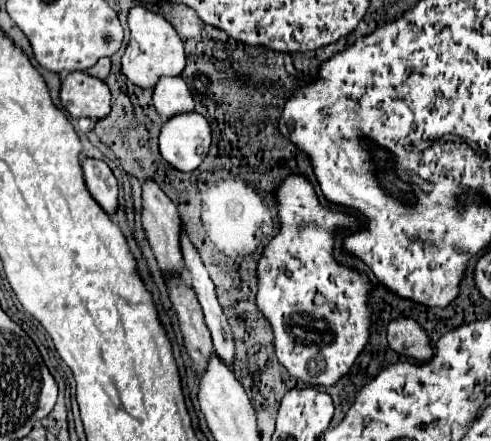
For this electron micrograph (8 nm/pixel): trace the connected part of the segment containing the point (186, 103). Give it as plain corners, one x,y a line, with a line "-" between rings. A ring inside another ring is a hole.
163,76
153,90
153,104
163,120
195,110
191,92
181,78

